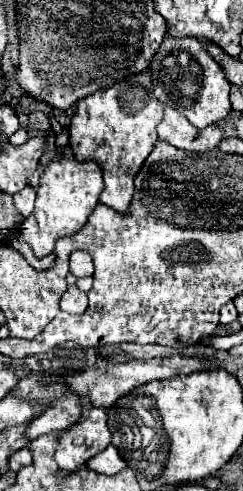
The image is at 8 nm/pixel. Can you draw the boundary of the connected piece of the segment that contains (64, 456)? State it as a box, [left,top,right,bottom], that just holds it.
[57,408,111,470]

